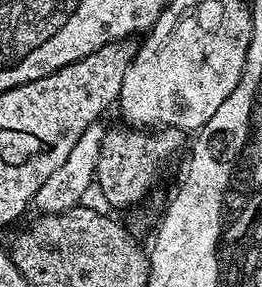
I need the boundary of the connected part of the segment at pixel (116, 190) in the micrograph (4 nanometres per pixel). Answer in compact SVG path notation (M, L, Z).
M122 127L123 129L107 129L107 134L101 147L101 159L97 159L95 185L99 193L115 209L127 209L138 206L139 201L155 185L163 164L170 157L184 152L189 137L181 129L156 128L148 131L143 127Z

